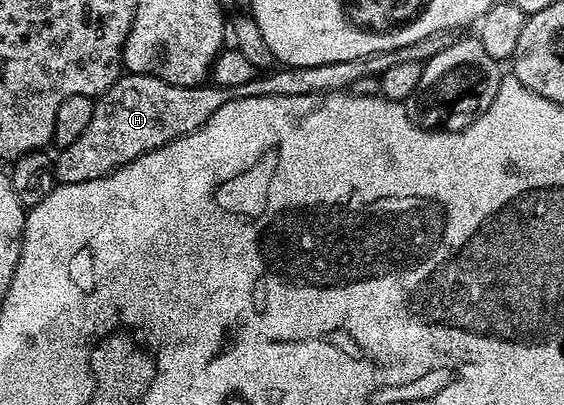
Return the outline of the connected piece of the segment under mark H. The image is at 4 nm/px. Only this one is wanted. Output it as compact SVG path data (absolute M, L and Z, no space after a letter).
M452 31L431 33L431 37L422 37L411 45L399 49L387 50L381 54L355 58L352 61L327 62L323 65L281 67L270 73L263 73L246 84L218 86L214 83L200 87L171 85L154 75L122 74L121 78L101 95L96 96L91 121L71 145L60 148L55 155L53 173L58 184L82 183L95 181L109 175L115 169L135 161L143 153L159 149L195 129L199 129L215 112L229 100L241 100L243 97L255 96L305 96L336 94L348 90L356 78L381 74L392 65L402 61L419 61L443 53L447 45L455 42Z

